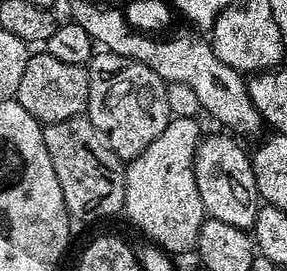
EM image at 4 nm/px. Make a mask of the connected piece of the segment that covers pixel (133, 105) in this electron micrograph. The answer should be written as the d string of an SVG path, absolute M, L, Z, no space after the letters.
M100 50L92 55L87 67L89 77L89 101L86 118L109 141L109 149L124 161L137 158L169 125L172 113L165 98L167 83L149 65L133 61L133 57Z

